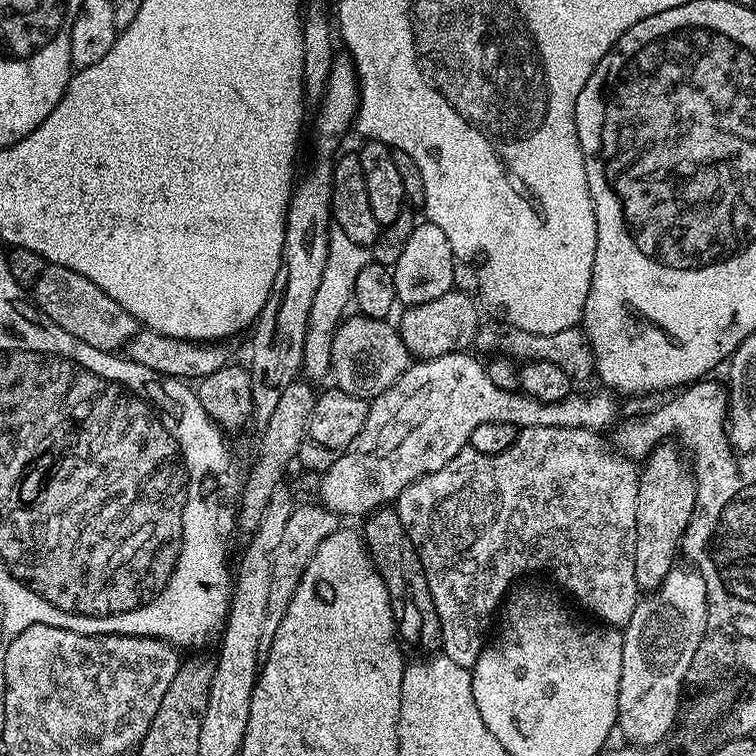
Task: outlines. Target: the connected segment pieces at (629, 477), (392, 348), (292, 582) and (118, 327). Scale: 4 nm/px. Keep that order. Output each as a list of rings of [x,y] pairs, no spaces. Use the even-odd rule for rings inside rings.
[[[538,426],[538,427],[537,427],[537,428],[521,428],[521,429],[519,429],[519,432],[518,432],[518,435],[517,435],[517,438],[516,438],[516,441],[515,441],[515,442],[514,442],[514,446],[510,446],[510,450],[506,450],[506,451],[505,451],[505,452],[503,452],[503,453],[502,453],[502,454],[498,454],[498,455],[497,455],[497,456],[487,456],[487,455],[486,455],[486,454],[478,454],[478,450],[474,450],[474,449],[473,449],[473,448],[469,448],[469,447],[466,447],[466,448],[463,448],[463,449],[462,449],[462,451],[461,451],[461,452],[460,452],[460,453],[459,453],[459,454],[457,454],[457,456],[455,456],[455,457],[454,457],[454,459],[452,459],[452,460],[451,460],[451,461],[450,461],[450,462],[446,462],[446,466],[442,466],[442,470],[438,470],[438,471],[437,471],[437,472],[435,472],[435,473],[434,473],[434,474],[426,474],[426,475],[425,475],[425,476],[424,476],[424,477],[423,477],[423,478],[422,478],[422,479],[420,479],[420,480],[415,480],[415,481],[414,481],[414,482],[410,482],[410,486],[406,486],[406,490],[402,490],[402,494],[401,494],[401,495],[400,495],[400,497],[399,497],[399,498],[398,498],[398,499],[396,499],[396,501],[395,501],[395,502],[394,502],[394,507],[395,507],[395,509],[396,509],[396,512],[397,512],[397,513],[398,513],[398,514],[399,514],[399,515],[400,515],[400,517],[401,517],[401,518],[402,518],[402,522],[403,522],[403,523],[404,523],[404,529],[405,529],[405,530],[407,530],[407,532],[408,532],[408,537],[409,537],[409,538],[410,538],[410,542],[414,542],[414,550],[415,550],[415,551],[416,551],[416,553],[417,553],[417,554],[418,554],[418,558],[419,558],[419,559],[420,559],[420,561],[421,561],[421,562],[422,562],[422,570],[423,570],[423,571],[424,571],[424,573],[425,573],[425,574],[426,574],[426,582],[427,582],[427,583],[428,583],[428,585],[429,585],[429,586],[430,586],[430,594],[431,594],[431,595],[432,595],[432,597],[433,597],[433,598],[434,598],[434,610],[438,610],[438,622],[439,622],[439,623],[440,623],[440,648],[441,648],[441,649],[442,649],[442,652],[443,652],[443,655],[445,655],[445,656],[448,656],[448,657],[449,657],[449,658],[450,658],[450,660],[451,660],[451,661],[453,661],[453,662],[456,662],[456,663],[458,663],[458,664],[459,664],[459,666],[462,666],[462,667],[464,667],[464,668],[467,668],[467,669],[469,669],[469,670],[471,670],[471,669],[472,669],[472,668],[473,668],[473,667],[474,667],[474,665],[475,665],[475,664],[476,664],[476,663],[477,663],[477,662],[478,662],[478,658],[479,658],[479,657],[480,657],[480,655],[481,655],[481,654],[482,654],[482,650],[483,650],[483,649],[484,649],[484,645],[485,645],[485,643],[486,643],[486,641],[487,641],[487,640],[488,640],[488,639],[489,639],[489,636],[490,636],[490,633],[491,633],[491,632],[492,632],[492,631],[493,631],[493,628],[494,628],[494,621],[495,621],[495,620],[496,620],[496,619],[497,619],[497,616],[498,616],[498,609],[499,609],[499,608],[500,608],[500,607],[501,607],[501,605],[503,605],[503,603],[504,603],[504,601],[505,601],[505,599],[506,599],[506,597],[507,597],[507,595],[508,595],[508,593],[509,593],[509,591],[510,591],[510,589],[511,589],[511,588],[512,588],[512,587],[513,587],[513,585],[515,585],[515,584],[516,584],[516,583],[517,583],[517,581],[519,581],[519,580],[520,580],[520,579],[521,579],[521,578],[524,578],[524,577],[520,577],[520,578],[519,578],[519,576],[524,576],[524,575],[526,575],[526,574],[527,574],[527,572],[544,572],[544,571],[548,571],[548,572],[552,572],[552,576],[553,576],[553,578],[554,578],[554,579],[556,579],[556,580],[557,580],[557,582],[558,582],[558,583],[560,583],[560,584],[561,584],[561,586],[562,586],[562,587],[564,587],[564,588],[565,588],[565,590],[566,590],[566,591],[568,591],[568,592],[569,592],[569,594],[570,594],[570,595],[572,595],[572,596],[573,596],[573,598],[574,598],[574,599],[576,599],[576,600],[580,600],[580,604],[581,604],[581,606],[582,606],[582,607],[584,607],[584,608],[585,608],[585,610],[586,610],[586,611],[588,611],[588,612],[593,612],[593,614],[594,614],[594,615],[596,615],[596,616],[593,616],[593,617],[595,617],[595,619],[596,619],[596,620],[597,620],[597,621],[600,621],[600,622],[603,622],[603,623],[605,623],[605,624],[607,624],[607,625],[609,625],[609,626],[623,626],[623,625],[625,625],[625,624],[627,624],[627,622],[628,622],[628,619],[629,619],[629,618],[630,618],[630,614],[634,614],[634,610],[635,610],[635,609],[636,609],[636,606],[637,606],[637,603],[638,603],[638,601],[639,601],[639,600],[640,600],[640,599],[641,599],[641,596],[642,596],[642,593],[641,593],[641,591],[640,591],[640,587],[639,587],[639,586],[638,586],[638,578],[636,578],[636,577],[635,577],[635,576],[634,576],[634,550],[635,550],[635,549],[636,549],[636,515],[637,515],[637,514],[638,514],[638,482],[639,482],[639,481],[640,481],[640,473],[639,473],[639,471],[638,471],[638,468],[637,468],[637,465],[636,465],[636,464],[635,464],[635,463],[633,463],[633,461],[631,461],[631,460],[629,460],[629,459],[628,459],[628,457],[627,457],[627,456],[625,456],[625,455],[623,455],[623,454],[621,454],[621,453],[620,453],[620,452],[619,452],[619,451],[616,451],[616,450],[613,450],[613,449],[612,449],[612,448],[611,448],[611,447],[609,447],[609,448],[610,448],[610,449],[608,449],[608,448],[607,448],[607,446],[606,446],[606,445],[604,445],[604,444],[603,444],[603,442],[602,442],[602,441],[600,441],[600,439],[601,439],[601,437],[600,437],[600,436],[599,436],[599,435],[597,435],[597,433],[595,433],[595,432],[591,432],[591,431],[589,431],[589,429],[588,429],[588,428],[558,428],[558,427],[556,427],[556,426]]]
[[[359,314],[350,316],[340,321],[333,335],[330,376],[336,379],[339,391],[370,402],[398,382],[409,366],[410,353],[399,331],[393,325],[391,328],[388,320],[371,320]]]
[[[319,502],[313,504],[297,503],[290,514],[290,522],[286,522],[286,530],[278,545],[278,551],[274,553],[274,571],[270,573],[270,602],[266,606],[266,622],[262,625],[262,638],[260,639],[260,651],[266,654],[274,642],[274,634],[278,630],[278,622],[286,614],[286,606],[290,606],[290,598],[294,598],[294,590],[298,590],[298,582],[310,562],[314,558],[314,550],[322,546],[322,542],[331,532],[341,527],[342,520],[335,512],[324,507]]]
[[[48,264],[42,278],[38,278],[34,289],[34,303],[45,316],[66,334],[74,334],[86,346],[94,346],[94,350],[102,350],[113,354],[119,353],[127,345],[130,338],[138,331],[136,320],[110,294],[98,290],[90,278],[82,278],[82,274],[74,274],[74,270],[66,270],[66,266]]]

